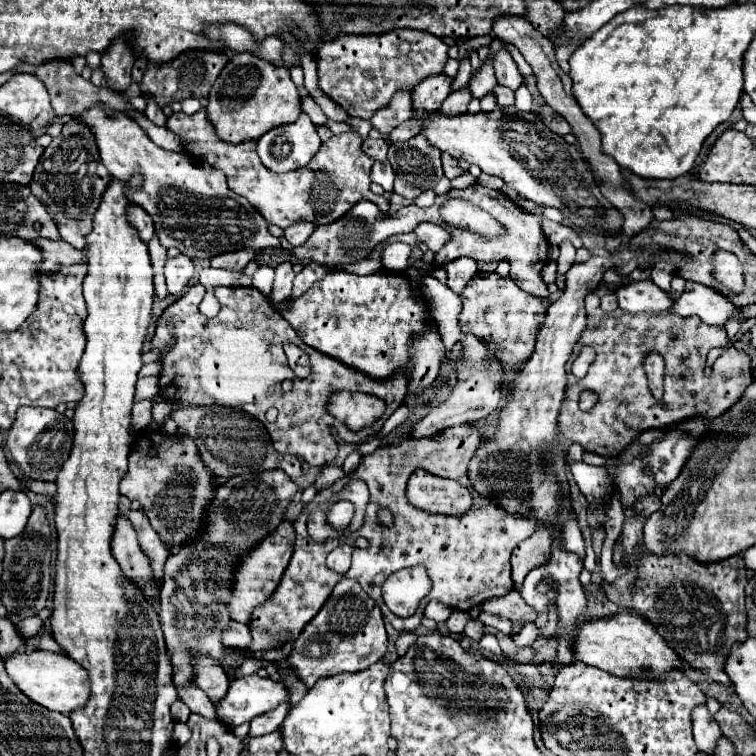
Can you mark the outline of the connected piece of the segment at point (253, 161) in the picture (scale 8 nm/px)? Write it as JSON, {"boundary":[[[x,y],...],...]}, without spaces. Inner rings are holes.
{"boundary":[[[204,109],[196,115],[184,115],[182,111],[174,113],[166,127],[180,137],[180,143],[188,155],[224,171],[228,177],[228,187],[248,199],[270,225],[278,225],[280,229],[286,229],[298,221],[308,221],[314,225],[334,223],[336,219],[344,217],[362,197],[378,205],[382,215],[388,215],[388,201],[370,191],[370,169],[374,159],[362,151],[362,137],[356,131],[334,135],[320,147],[318,155],[304,169],[278,175],[260,163],[254,141],[232,145],[218,139],[212,123],[206,119]]]}

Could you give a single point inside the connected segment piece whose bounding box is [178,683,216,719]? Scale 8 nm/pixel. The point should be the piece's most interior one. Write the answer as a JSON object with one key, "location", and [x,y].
{"location":[193,697]}

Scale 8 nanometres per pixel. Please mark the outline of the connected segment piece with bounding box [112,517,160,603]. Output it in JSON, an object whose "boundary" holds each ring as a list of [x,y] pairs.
{"boundary":[[[118,517],[116,533],[112,539],[112,553],[118,561],[118,565],[122,567],[124,575],[130,581],[134,581],[136,585],[142,585],[144,595],[156,603],[160,585],[154,581],[154,573],[150,569],[150,559],[142,553],[138,541],[136,541],[136,533],[134,533],[130,521],[124,517]]]}

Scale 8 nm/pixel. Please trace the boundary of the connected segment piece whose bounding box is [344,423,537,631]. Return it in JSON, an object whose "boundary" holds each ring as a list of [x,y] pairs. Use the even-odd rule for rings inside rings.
{"boundary":[[[472,423],[462,425],[460,431],[444,431],[442,445],[438,445],[440,459],[426,459],[426,461],[442,461],[442,463],[396,465],[396,455],[366,455],[356,469],[356,477],[360,477],[370,489],[370,503],[366,507],[362,527],[346,535],[344,539],[364,537],[368,539],[370,547],[368,549],[354,548],[351,566],[346,577],[352,577],[362,585],[362,589],[380,605],[386,621],[396,631],[416,631],[424,617],[424,607],[432,599],[438,599],[452,609],[468,611],[488,599],[504,597],[514,587],[512,575],[510,575],[512,549],[537,530],[537,522],[534,517],[506,513],[502,507],[494,505],[494,501],[486,501],[486,499],[474,499],[470,511],[466,511],[460,517],[432,515],[408,503],[406,483],[416,469],[424,469],[442,479],[454,479],[458,483],[468,483],[468,463],[474,457],[480,443],[484,441],[484,437],[476,433],[476,437],[462,437],[466,439],[466,443],[454,441],[454,445],[450,445],[450,441],[444,437],[450,437],[450,433],[474,433],[474,431],[476,427]],[[378,507],[388,509],[392,513],[392,519],[394,519],[392,527],[384,527],[378,521]],[[412,565],[428,567],[430,579],[432,579],[432,591],[426,595],[426,599],[420,603],[418,611],[412,617],[400,619],[392,615],[392,611],[384,605],[380,587],[390,573],[402,567],[412,567]]]}

